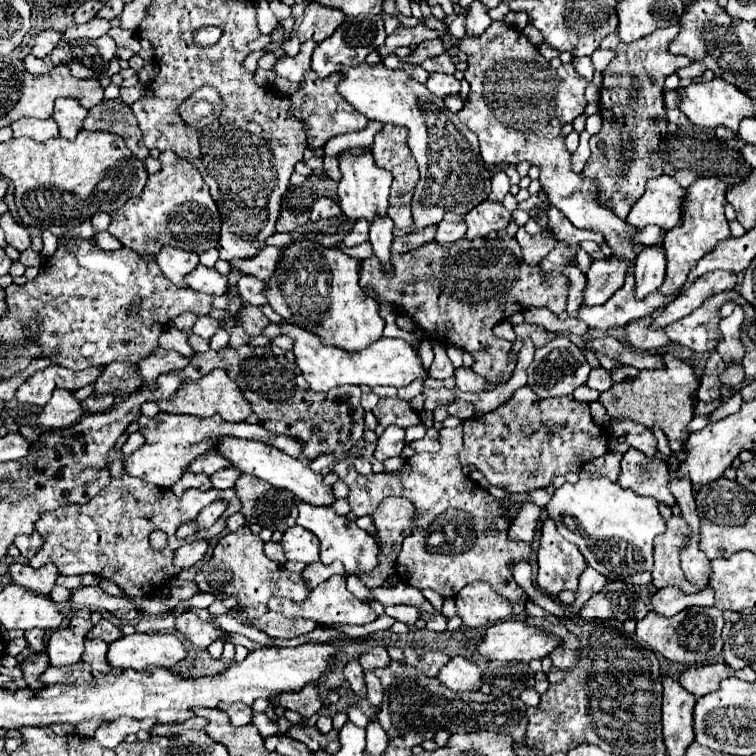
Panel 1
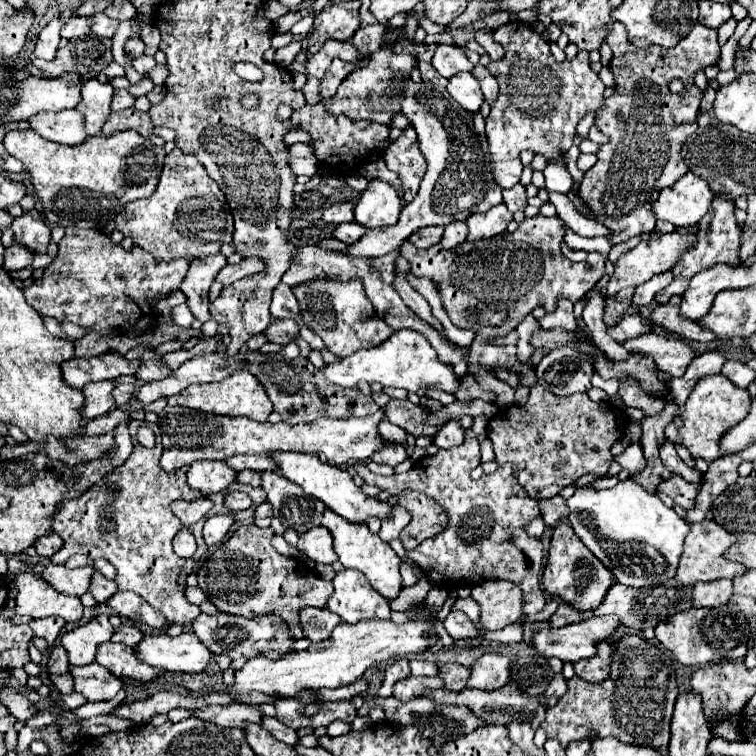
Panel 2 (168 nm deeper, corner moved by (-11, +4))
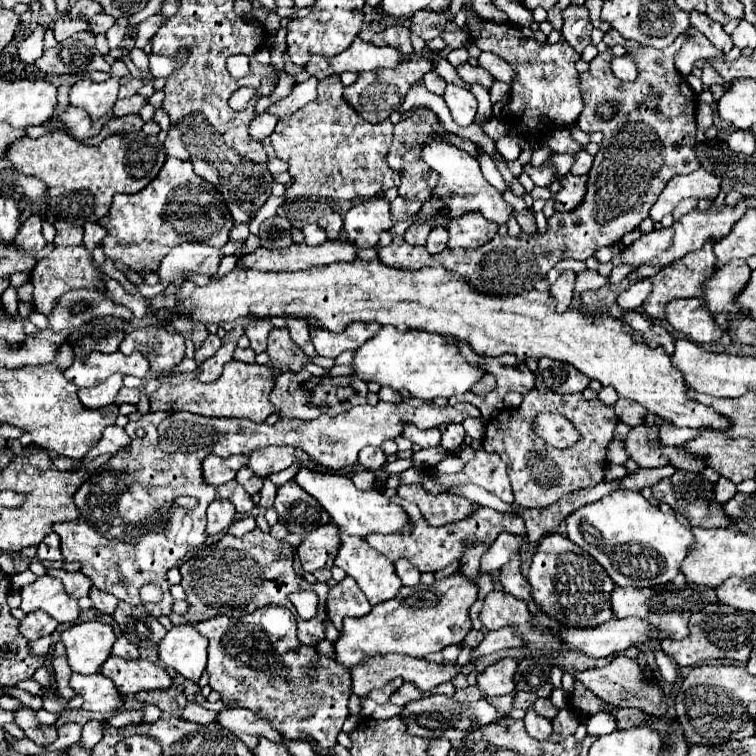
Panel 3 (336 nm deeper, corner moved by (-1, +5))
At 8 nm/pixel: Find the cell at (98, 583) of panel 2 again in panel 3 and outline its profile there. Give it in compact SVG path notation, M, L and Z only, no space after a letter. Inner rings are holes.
M91 588L89 590L89 598L93 602L93 608L99 610L101 614L113 614L113 610L119 604L119 600L113 598L113 594L105 594L105 592L97 590L97 588Z

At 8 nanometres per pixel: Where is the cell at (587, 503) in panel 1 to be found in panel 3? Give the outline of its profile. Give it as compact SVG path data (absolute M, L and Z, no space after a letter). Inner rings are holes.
M615 490L565 518L567 538L591 554L617 586L657 586L673 580L693 542L691 530L675 514L663 514L639 492Z

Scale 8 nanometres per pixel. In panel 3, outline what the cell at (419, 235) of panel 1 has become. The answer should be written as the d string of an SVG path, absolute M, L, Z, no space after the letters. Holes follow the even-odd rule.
M421 222L421 224L411 224L411 226L407 228L407 232L403 234L403 238L405 238L405 242L409 242L409 244L425 246L429 232L431 232L431 226L429 226L427 222Z

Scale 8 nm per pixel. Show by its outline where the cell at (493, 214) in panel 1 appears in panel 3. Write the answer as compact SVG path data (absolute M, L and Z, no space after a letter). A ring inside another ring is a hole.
M469 212L459 218L453 218L447 226L449 230L449 248L477 248L489 242L497 234L497 224L487 220L481 212Z

